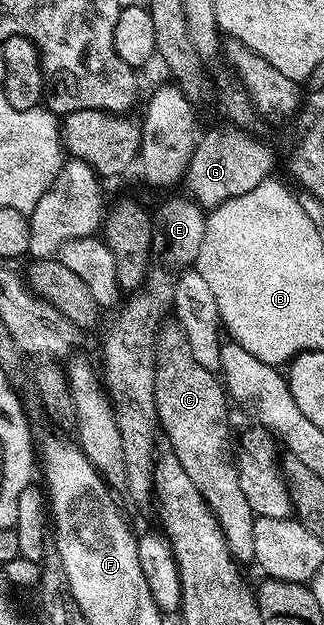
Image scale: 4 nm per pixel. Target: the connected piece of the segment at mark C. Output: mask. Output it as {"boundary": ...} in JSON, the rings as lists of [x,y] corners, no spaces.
{"boundary":[[[171,325],[163,330],[156,340],[156,381],[154,382],[154,408],[158,414],[157,426],[166,434],[169,450],[184,465],[184,473],[192,477],[196,489],[204,497],[210,511],[214,514],[226,545],[235,560],[253,560],[254,550],[252,549],[252,529],[254,528],[255,514],[248,505],[248,497],[244,497],[244,489],[240,489],[238,480],[238,468],[232,458],[232,447],[230,451],[230,407],[225,386],[220,382],[215,372],[204,369],[196,357],[192,357],[192,345],[188,345],[186,335],[182,328]]]}

